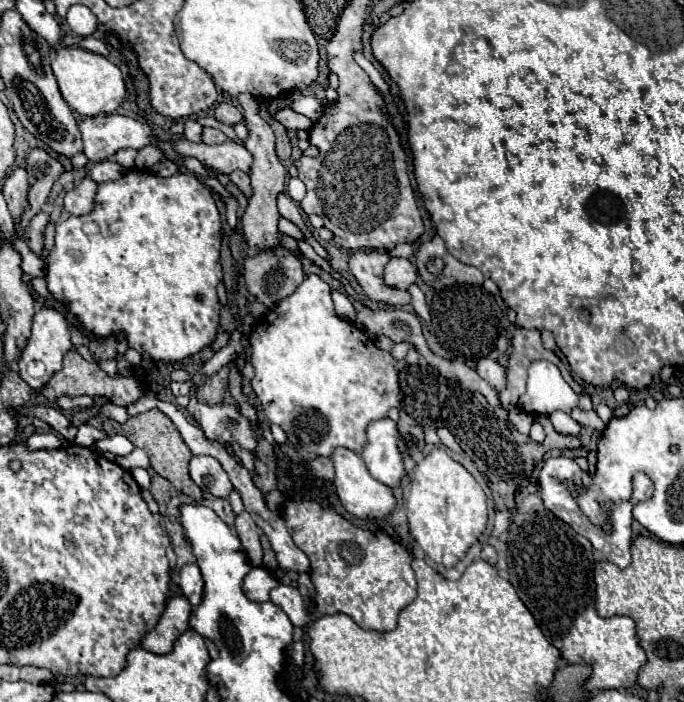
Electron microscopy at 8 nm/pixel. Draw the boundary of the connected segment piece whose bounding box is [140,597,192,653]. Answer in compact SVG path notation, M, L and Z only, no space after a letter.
M172 597L166 601L166 607L152 631L140 639L140 647L150 653L170 653L174 639L188 631L188 617L192 605L186 597Z

